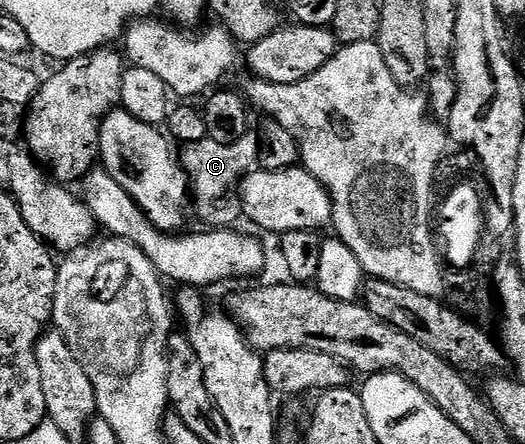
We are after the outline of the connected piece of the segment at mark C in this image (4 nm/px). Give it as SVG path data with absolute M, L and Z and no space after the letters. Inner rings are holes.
M252 131L238 139L238 143L218 143L207 136L198 143L183 146L178 160L188 175L194 203L198 205L201 219L208 224L205 226L232 227L237 224L236 220L241 220L242 209L234 203L234 190L245 175L257 168L261 152L260 138Z

